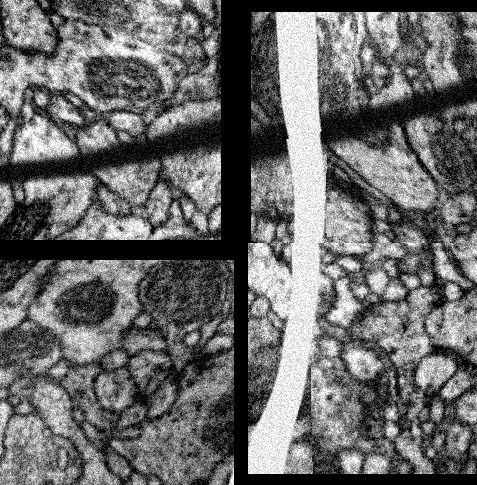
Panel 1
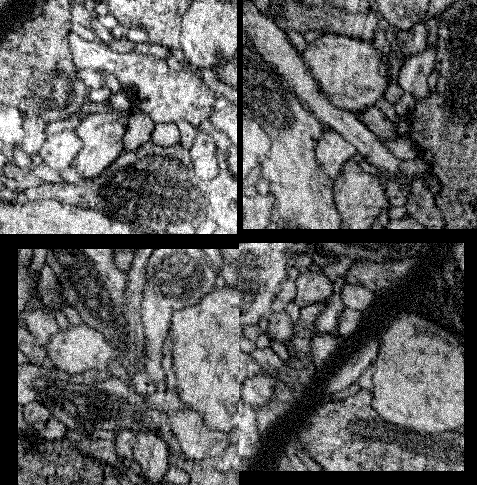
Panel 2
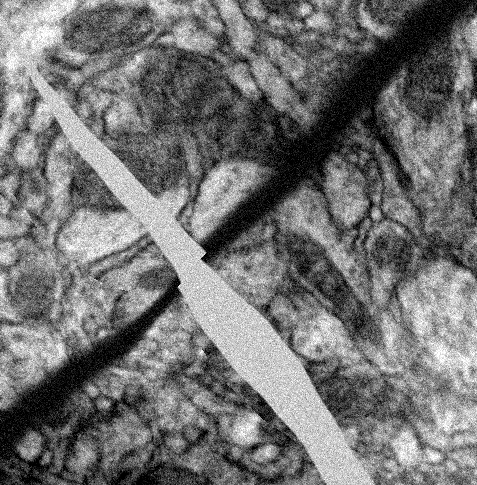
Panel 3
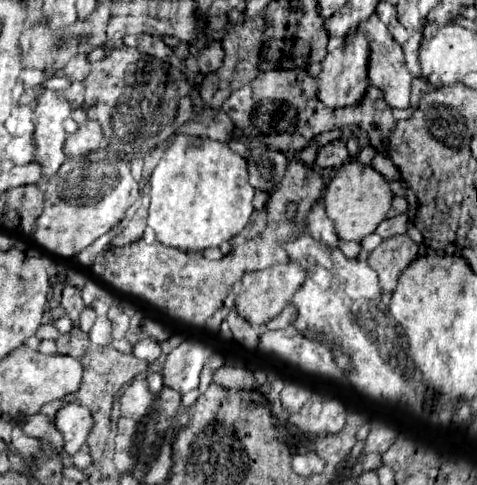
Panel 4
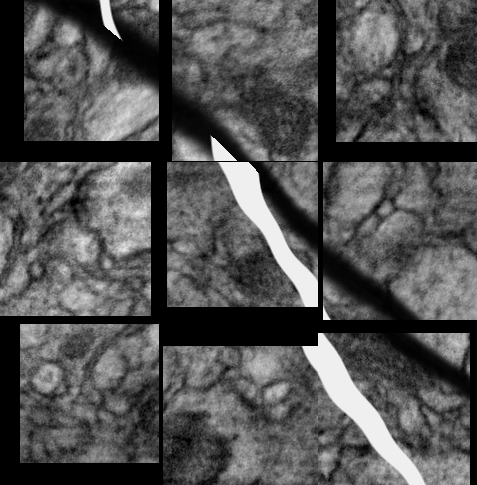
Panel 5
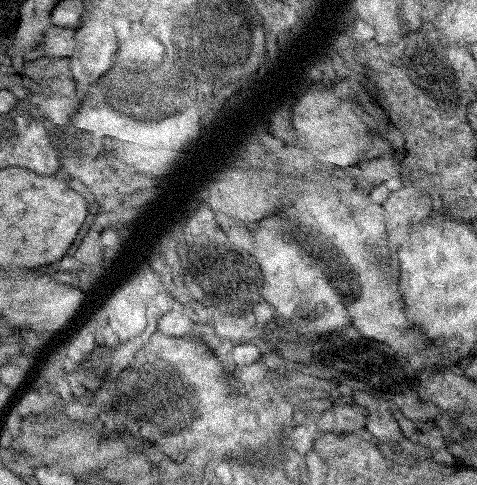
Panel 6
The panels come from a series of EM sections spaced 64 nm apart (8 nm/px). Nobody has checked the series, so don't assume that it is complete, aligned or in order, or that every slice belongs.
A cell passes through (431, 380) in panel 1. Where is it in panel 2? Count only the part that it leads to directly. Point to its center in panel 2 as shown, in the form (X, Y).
(7, 124)

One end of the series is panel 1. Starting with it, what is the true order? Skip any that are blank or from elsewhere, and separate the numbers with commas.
1, 4, 6, 5, 3, 2

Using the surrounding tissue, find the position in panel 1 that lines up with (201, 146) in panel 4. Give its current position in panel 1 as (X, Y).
(203, 109)

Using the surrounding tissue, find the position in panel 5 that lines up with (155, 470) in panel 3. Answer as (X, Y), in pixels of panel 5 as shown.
(167, 419)

